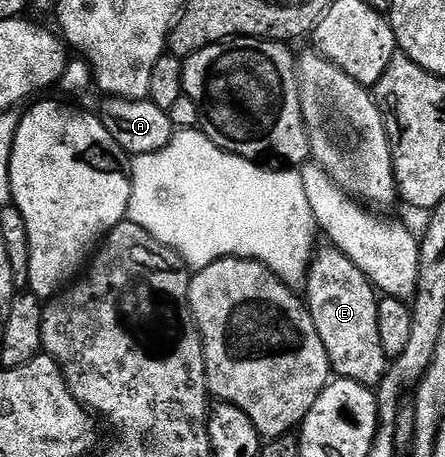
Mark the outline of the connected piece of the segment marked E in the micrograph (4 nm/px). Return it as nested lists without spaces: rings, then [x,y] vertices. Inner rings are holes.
[[[323,246],[323,250],[321,247],[310,259],[310,270],[304,283],[304,301],[312,316],[312,324],[316,324],[320,340],[324,340],[331,371],[338,378],[376,388],[384,380],[388,369],[384,344],[380,344],[379,295],[374,283],[360,272],[351,258],[344,256],[344,252],[335,246]]]

